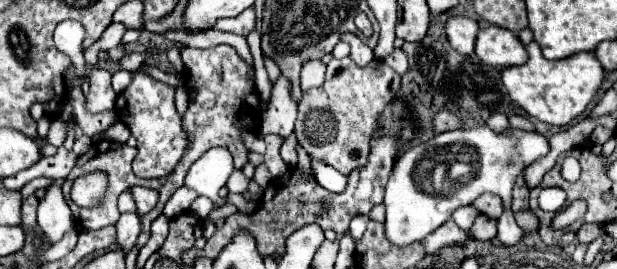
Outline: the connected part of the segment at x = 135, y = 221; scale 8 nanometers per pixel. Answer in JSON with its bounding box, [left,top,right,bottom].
[116,212,140,252]

